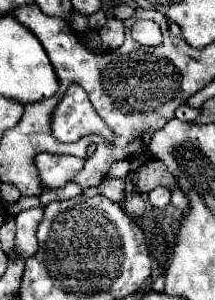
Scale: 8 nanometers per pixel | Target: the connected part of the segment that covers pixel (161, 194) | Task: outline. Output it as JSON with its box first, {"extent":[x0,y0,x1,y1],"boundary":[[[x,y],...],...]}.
{"extent":[148,187,170,207],"boundary":[[[156,187],[148,193],[148,201],[154,207],[166,207],[170,203],[170,191],[166,187]]]}

